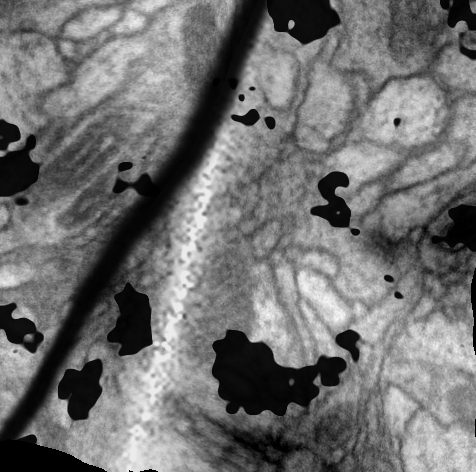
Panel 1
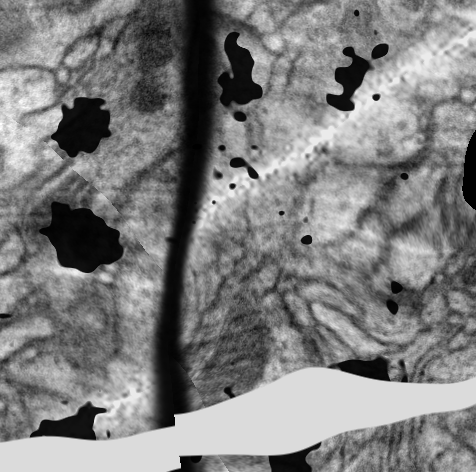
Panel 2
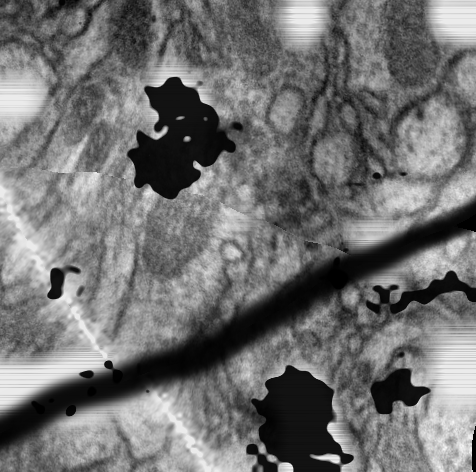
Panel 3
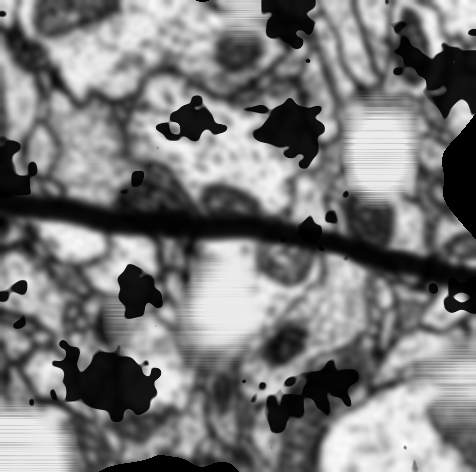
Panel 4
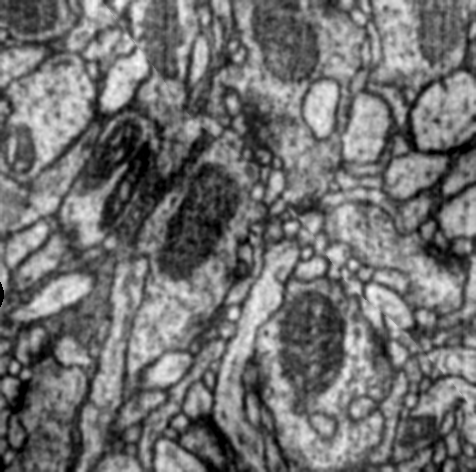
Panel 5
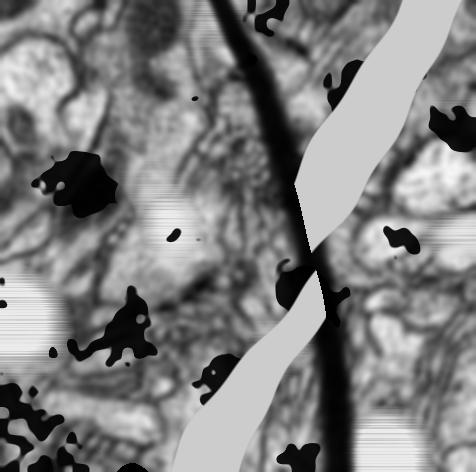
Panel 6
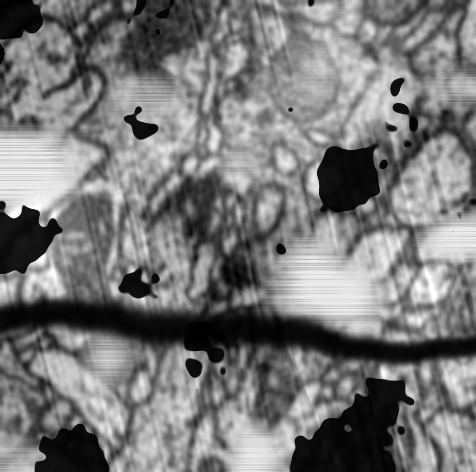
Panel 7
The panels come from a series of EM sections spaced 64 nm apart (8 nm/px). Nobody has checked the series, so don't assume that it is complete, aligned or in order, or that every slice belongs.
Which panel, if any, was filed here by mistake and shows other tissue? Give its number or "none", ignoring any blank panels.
4

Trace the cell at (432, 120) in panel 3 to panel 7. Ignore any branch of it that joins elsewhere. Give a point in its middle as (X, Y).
(436, 188)

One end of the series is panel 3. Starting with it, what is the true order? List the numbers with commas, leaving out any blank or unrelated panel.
3, 5, 1, 2, 6, 7

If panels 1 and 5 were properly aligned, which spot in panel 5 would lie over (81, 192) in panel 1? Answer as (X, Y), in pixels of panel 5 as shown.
(105, 198)

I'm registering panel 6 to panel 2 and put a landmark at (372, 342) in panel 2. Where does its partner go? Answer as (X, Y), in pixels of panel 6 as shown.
(411, 336)

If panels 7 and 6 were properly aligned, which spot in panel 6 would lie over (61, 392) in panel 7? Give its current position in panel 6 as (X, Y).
(68, 424)

